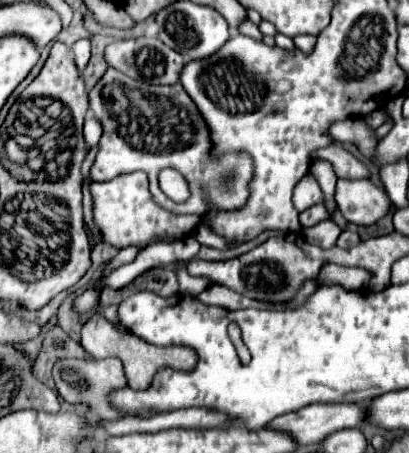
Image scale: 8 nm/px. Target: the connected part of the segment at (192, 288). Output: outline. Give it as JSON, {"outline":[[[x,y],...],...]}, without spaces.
{"outline":[[[177,264],[175,272],[177,272],[179,286],[181,286],[181,292],[183,292],[183,294],[197,296],[199,292],[203,292],[203,290],[211,284],[211,280],[209,280],[209,278],[205,278],[205,276],[191,276],[191,274],[187,272],[185,264]]]}

